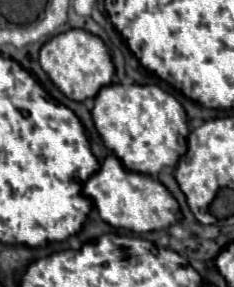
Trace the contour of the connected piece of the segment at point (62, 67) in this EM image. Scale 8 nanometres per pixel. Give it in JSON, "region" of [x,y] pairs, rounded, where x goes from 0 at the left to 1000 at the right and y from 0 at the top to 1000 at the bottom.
{"region":[[[299,101],[222,129],[171,171],[171,226],[214,261],[222,289],[316,352],[410,338],[436,303],[470,296],[496,254],[496,233],[479,220],[479,178],[462,171],[462,157],[427,129],[359,101]]]}

